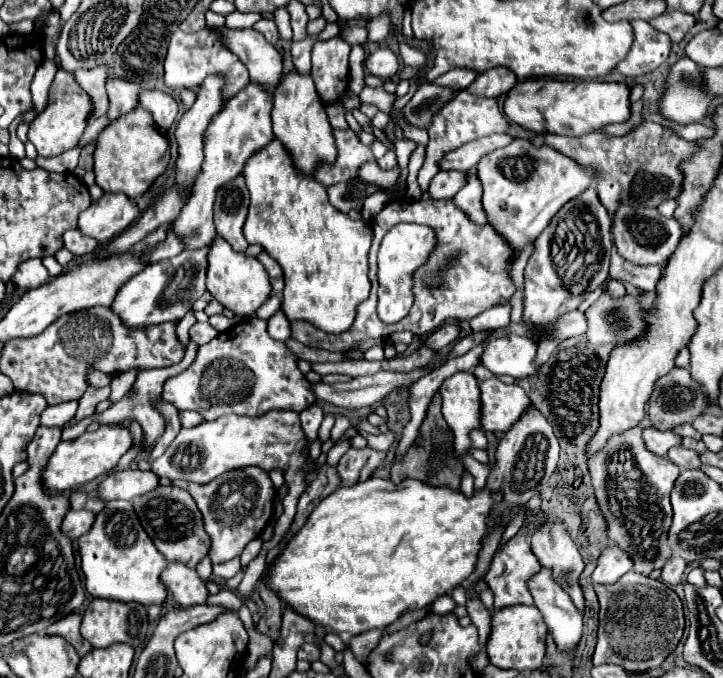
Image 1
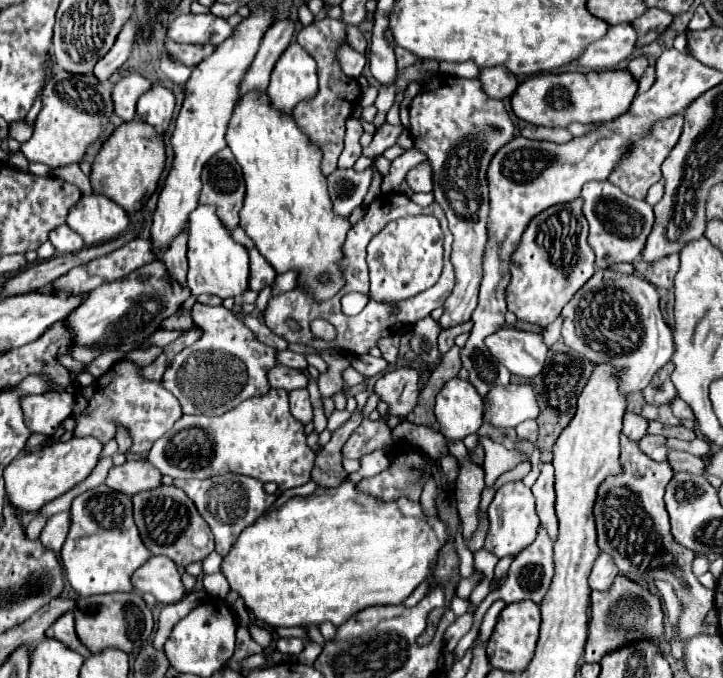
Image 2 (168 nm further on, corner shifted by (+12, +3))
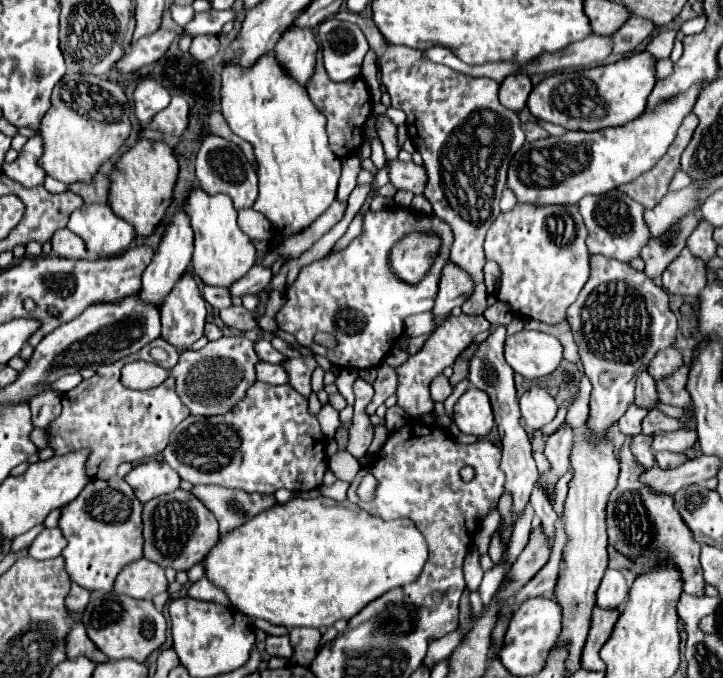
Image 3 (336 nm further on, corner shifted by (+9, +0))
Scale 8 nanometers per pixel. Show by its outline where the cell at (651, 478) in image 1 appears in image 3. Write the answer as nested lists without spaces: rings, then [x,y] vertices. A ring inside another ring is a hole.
[[[629,440],[621,446],[617,458],[619,458],[621,474],[619,474],[617,488],[611,492],[609,502],[607,502],[609,544],[615,546],[621,554],[631,558],[637,566],[641,566],[645,570],[659,564],[663,558],[671,558],[671,562],[675,562],[683,572],[683,592],[703,596],[705,580],[703,580],[703,570],[699,564],[701,546],[691,536],[691,530],[687,528],[685,520],[679,516],[679,512],[673,504],[673,498],[657,496],[657,494],[649,492],[649,488],[639,484],[639,474],[645,468],[633,458],[633,454],[629,450]]]

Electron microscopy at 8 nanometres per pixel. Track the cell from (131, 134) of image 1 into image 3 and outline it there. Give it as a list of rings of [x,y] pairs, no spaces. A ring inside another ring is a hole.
[[[139,140],[127,154],[117,162],[117,170],[111,174],[109,204],[117,216],[123,216],[139,236],[151,236],[161,224],[171,200],[173,186],[177,182],[179,166],[171,146],[155,140]]]

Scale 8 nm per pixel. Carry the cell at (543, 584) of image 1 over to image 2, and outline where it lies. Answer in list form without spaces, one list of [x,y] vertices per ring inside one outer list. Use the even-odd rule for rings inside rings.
[[[540,527],[538,529],[538,537],[534,539],[532,545],[528,545],[510,565],[508,569],[508,575],[504,579],[504,583],[500,585],[500,589],[490,592],[485,599],[481,602],[474,614],[474,622],[470,631],[465,634],[458,642],[454,649],[455,662],[463,658],[466,651],[471,647],[475,641],[478,631],[485,612],[490,605],[498,599],[504,599],[504,601],[524,601],[524,599],[530,599],[534,603],[542,603],[544,595],[548,593],[550,589],[550,583],[552,583],[552,577],[554,577],[554,557],[552,557],[552,539],[546,535],[546,531]]]

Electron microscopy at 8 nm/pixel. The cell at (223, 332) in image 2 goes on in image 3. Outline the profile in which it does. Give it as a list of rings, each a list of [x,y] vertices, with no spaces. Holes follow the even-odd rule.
[[[223,336],[221,340],[215,342],[207,342],[207,346],[203,346],[197,352],[181,352],[179,364],[171,370],[173,378],[177,380],[177,394],[181,398],[181,402],[189,408],[191,414],[195,416],[215,416],[215,414],[225,414],[229,412],[247,392],[247,388],[255,382],[255,364],[259,362],[255,350],[253,350],[253,342],[245,336]]]

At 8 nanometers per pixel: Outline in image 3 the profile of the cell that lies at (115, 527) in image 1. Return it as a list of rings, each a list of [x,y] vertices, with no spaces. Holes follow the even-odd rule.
[[[91,480],[83,492],[61,510],[59,530],[67,546],[63,550],[65,568],[73,582],[87,590],[111,592],[115,576],[133,560],[143,556],[143,504],[137,500],[133,488],[121,480]]]

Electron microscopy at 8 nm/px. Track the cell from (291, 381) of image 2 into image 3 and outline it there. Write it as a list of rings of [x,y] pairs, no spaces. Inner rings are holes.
[[[259,362],[255,366],[257,372],[257,380],[265,382],[265,384],[287,384],[287,372],[281,364],[267,364],[267,362]]]

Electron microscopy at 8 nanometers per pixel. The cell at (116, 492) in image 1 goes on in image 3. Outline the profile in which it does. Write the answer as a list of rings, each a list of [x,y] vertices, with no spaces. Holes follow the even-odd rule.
[[[151,460],[151,462],[135,466],[127,474],[125,482],[135,490],[137,498],[145,504],[159,494],[167,494],[167,492],[177,490],[181,478],[167,462]]]

